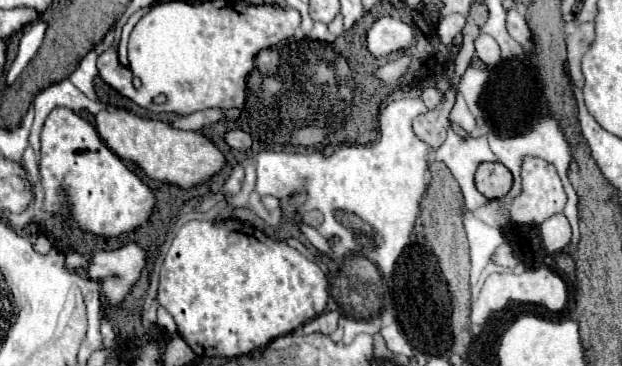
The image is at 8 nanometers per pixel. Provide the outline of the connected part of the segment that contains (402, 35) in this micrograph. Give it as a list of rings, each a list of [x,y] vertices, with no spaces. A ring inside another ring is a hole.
[[[391,16],[379,18],[367,32],[367,48],[373,56],[387,56],[391,52],[409,48],[411,40],[413,40],[411,26]]]

